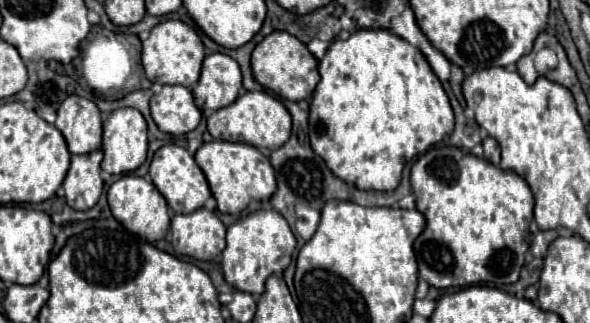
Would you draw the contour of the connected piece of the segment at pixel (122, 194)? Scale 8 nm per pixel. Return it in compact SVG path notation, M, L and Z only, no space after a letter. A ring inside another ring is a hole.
M121 176L119 180L115 180L109 186L107 192L107 200L109 200L109 208L111 214L115 216L117 222L123 224L123 228L127 228L131 234L141 236L147 242L157 242L161 238L165 238L167 230L169 230L169 208L165 198L161 196L161 192L153 186L153 182L147 182L145 178L139 176Z

